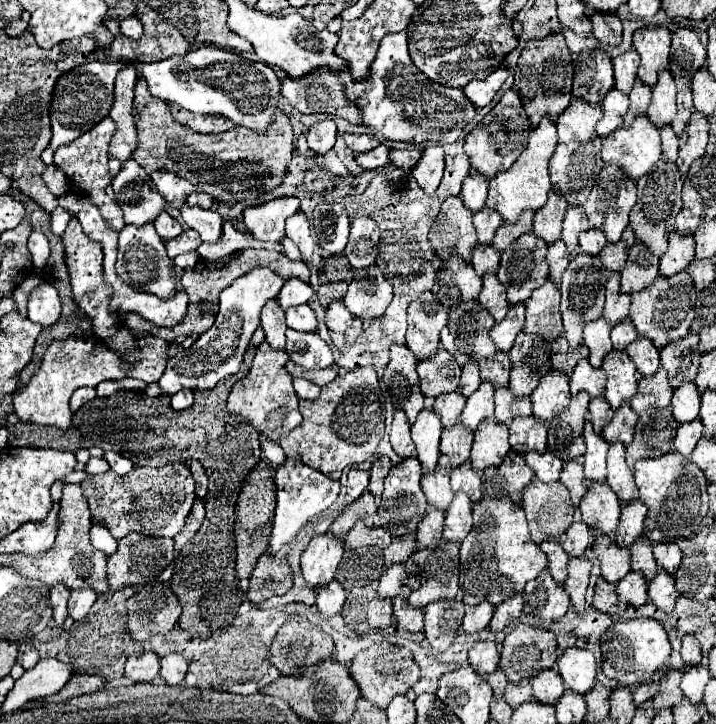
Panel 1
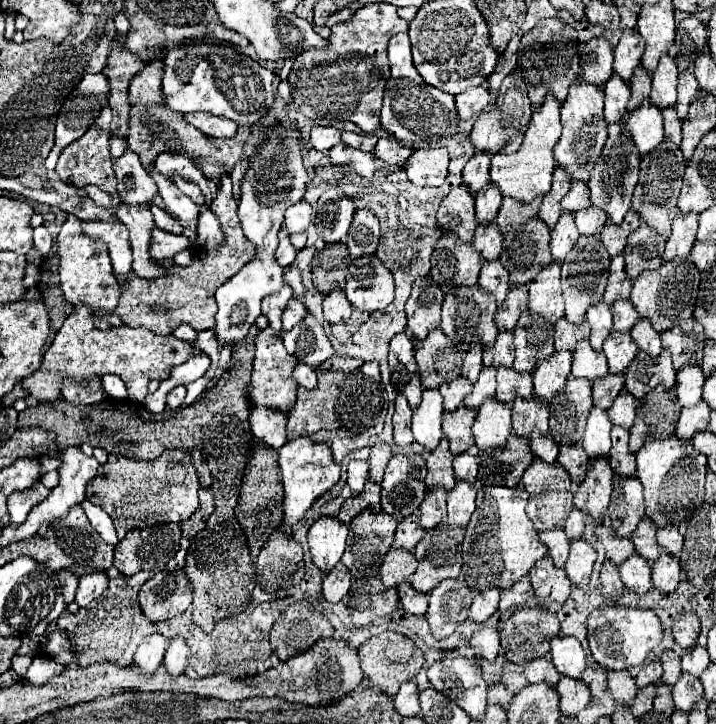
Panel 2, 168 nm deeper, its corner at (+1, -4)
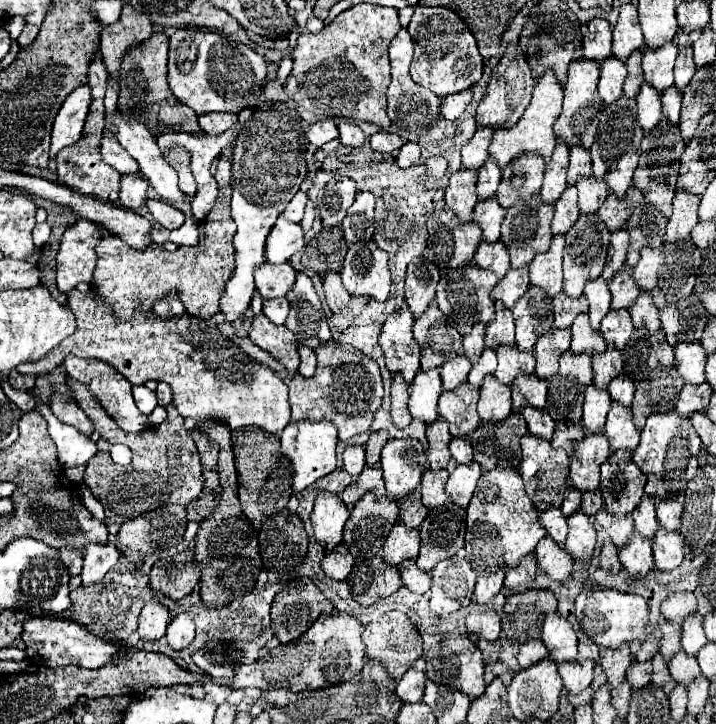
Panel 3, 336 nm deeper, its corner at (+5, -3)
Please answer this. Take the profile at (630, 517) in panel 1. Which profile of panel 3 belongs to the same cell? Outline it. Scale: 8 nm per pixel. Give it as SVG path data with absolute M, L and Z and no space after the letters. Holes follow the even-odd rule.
M612 452L602 464L600 476L600 490L604 496L606 510L616 516L632 514L632 510L640 504L644 496L646 476L642 470L632 462L632 458L624 456L630 452Z

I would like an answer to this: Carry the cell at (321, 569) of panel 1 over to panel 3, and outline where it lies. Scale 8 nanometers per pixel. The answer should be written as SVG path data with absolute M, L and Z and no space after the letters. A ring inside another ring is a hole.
M322 490L314 500L314 512L310 516L316 540L326 548L332 550L342 542L342 530L348 520L350 512L338 494Z

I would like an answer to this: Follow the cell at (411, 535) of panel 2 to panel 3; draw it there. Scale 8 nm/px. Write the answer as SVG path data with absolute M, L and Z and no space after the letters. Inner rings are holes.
M418 490L410 492L410 496L406 496L406 500L398 500L398 504L400 504L398 520L402 520L406 526L418 528L428 514L426 506L422 504L422 496L418 496Z

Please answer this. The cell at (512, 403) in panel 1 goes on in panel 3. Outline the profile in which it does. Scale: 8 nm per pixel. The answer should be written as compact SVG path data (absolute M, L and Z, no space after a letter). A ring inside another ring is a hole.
M502 344L502 348L496 348L498 354L498 368L494 376L502 384L512 384L518 374L532 374L534 372L534 352L518 352L516 346Z

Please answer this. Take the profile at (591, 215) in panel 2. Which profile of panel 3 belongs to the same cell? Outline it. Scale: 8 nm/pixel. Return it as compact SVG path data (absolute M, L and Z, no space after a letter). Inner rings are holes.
M580 176L576 188L578 188L578 208L582 214L596 212L608 196L606 184L602 184L602 180L594 180L594 176L590 178Z

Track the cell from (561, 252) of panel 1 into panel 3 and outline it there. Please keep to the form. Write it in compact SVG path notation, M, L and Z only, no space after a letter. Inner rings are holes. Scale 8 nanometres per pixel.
M568 186L556 204L556 214L552 220L552 234L566 234L578 220L578 190Z

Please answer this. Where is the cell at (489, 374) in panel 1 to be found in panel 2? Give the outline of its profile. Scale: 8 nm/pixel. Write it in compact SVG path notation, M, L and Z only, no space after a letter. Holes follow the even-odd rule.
M500 331L496 337L496 343L484 349L484 367L494 365L498 367L512 367L514 361L514 343L512 343L512 333Z

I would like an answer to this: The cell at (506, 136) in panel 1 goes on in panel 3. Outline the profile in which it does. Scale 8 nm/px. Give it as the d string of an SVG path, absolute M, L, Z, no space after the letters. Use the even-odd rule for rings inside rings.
M508 46L506 54L500 58L498 66L492 72L492 80L488 84L486 96L478 104L478 114L476 114L478 124L494 126L494 128L496 126L514 126L518 122L520 114L526 110L526 104L530 102L532 88L534 88L534 78L532 78L532 70L526 62L526 54L518 46Z

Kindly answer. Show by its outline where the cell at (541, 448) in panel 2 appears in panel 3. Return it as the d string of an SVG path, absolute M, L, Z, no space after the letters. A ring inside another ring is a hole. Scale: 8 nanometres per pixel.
M524 408L522 410L526 422L528 422L528 430L530 434L550 440L554 434L554 420L550 418L550 414L546 410L538 410L538 408Z

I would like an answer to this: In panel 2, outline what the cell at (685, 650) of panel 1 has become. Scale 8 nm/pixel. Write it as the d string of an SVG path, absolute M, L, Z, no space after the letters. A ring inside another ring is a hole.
M680 615L680 617L674 621L672 635L674 635L678 647L686 651L686 649L694 647L694 641L698 641L700 621L698 621L694 615Z

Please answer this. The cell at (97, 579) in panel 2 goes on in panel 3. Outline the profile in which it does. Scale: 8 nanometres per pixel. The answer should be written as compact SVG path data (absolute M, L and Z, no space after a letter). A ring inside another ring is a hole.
M88 544L84 550L84 568L82 568L82 584L94 584L106 576L106 572L118 562L120 552L116 544Z

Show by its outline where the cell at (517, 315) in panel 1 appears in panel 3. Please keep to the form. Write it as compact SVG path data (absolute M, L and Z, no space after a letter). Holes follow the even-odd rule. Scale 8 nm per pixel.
M518 268L518 270L510 270L506 272L506 276L502 280L496 282L496 286L492 288L492 298L500 300L506 308L512 308L516 304L516 300L528 290L530 282L528 282L528 268Z

